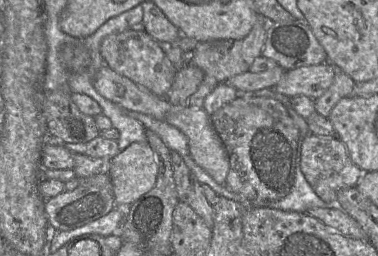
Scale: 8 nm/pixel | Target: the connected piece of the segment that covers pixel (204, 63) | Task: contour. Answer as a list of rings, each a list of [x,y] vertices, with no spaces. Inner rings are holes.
[[[264,19],[259,20],[243,39],[199,42],[195,49],[186,55],[186,64],[199,67],[204,72],[205,77],[212,77],[218,83],[223,83],[236,75],[250,71],[254,60],[262,55],[267,34],[267,23]]]

